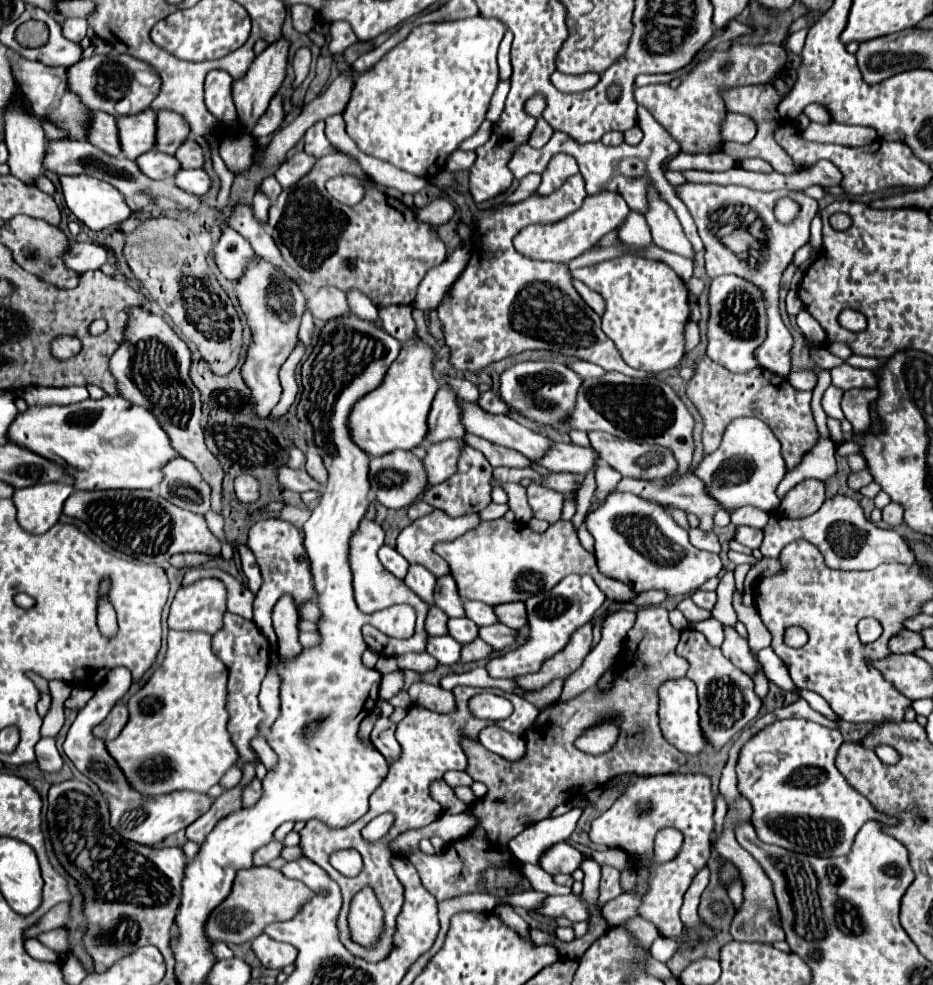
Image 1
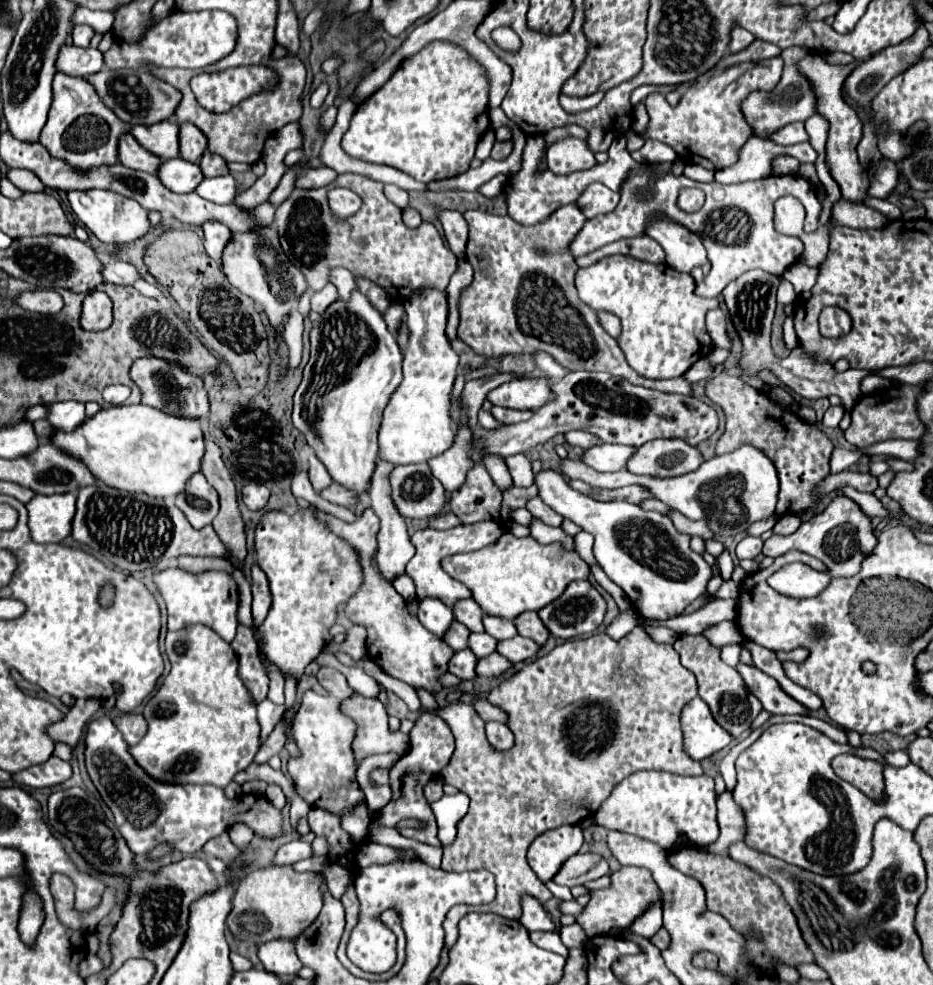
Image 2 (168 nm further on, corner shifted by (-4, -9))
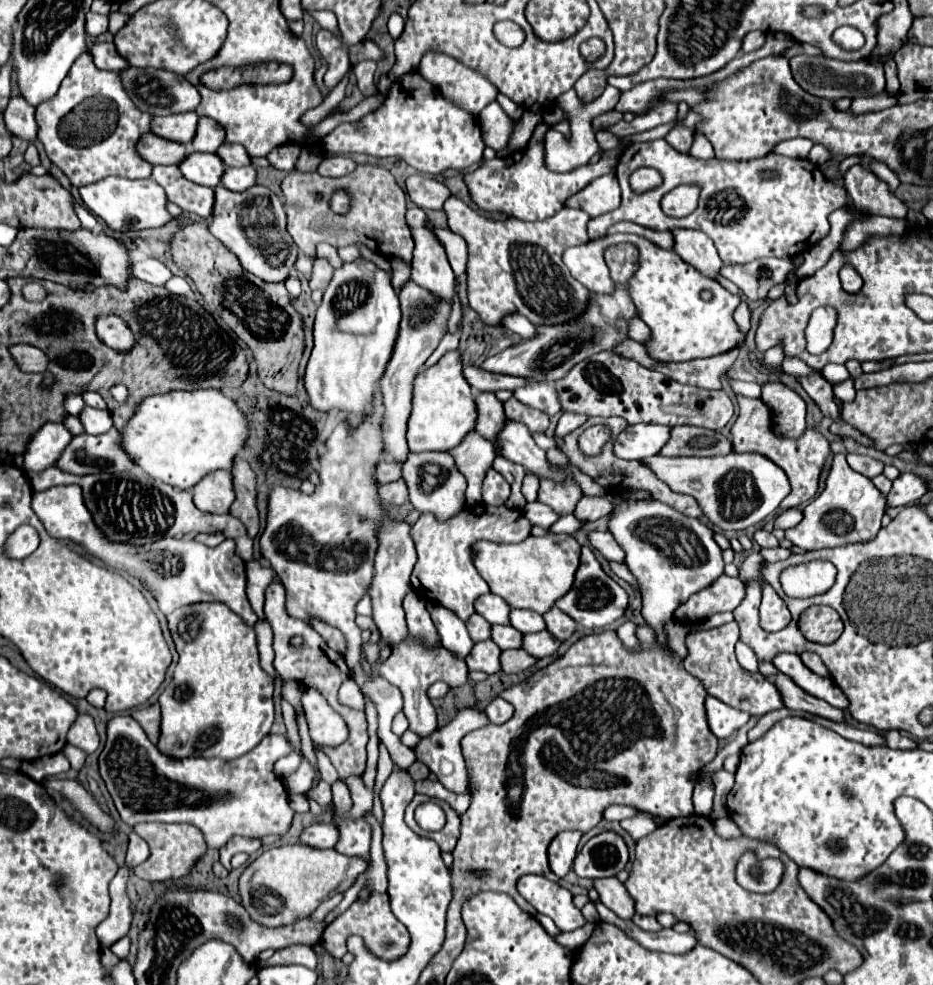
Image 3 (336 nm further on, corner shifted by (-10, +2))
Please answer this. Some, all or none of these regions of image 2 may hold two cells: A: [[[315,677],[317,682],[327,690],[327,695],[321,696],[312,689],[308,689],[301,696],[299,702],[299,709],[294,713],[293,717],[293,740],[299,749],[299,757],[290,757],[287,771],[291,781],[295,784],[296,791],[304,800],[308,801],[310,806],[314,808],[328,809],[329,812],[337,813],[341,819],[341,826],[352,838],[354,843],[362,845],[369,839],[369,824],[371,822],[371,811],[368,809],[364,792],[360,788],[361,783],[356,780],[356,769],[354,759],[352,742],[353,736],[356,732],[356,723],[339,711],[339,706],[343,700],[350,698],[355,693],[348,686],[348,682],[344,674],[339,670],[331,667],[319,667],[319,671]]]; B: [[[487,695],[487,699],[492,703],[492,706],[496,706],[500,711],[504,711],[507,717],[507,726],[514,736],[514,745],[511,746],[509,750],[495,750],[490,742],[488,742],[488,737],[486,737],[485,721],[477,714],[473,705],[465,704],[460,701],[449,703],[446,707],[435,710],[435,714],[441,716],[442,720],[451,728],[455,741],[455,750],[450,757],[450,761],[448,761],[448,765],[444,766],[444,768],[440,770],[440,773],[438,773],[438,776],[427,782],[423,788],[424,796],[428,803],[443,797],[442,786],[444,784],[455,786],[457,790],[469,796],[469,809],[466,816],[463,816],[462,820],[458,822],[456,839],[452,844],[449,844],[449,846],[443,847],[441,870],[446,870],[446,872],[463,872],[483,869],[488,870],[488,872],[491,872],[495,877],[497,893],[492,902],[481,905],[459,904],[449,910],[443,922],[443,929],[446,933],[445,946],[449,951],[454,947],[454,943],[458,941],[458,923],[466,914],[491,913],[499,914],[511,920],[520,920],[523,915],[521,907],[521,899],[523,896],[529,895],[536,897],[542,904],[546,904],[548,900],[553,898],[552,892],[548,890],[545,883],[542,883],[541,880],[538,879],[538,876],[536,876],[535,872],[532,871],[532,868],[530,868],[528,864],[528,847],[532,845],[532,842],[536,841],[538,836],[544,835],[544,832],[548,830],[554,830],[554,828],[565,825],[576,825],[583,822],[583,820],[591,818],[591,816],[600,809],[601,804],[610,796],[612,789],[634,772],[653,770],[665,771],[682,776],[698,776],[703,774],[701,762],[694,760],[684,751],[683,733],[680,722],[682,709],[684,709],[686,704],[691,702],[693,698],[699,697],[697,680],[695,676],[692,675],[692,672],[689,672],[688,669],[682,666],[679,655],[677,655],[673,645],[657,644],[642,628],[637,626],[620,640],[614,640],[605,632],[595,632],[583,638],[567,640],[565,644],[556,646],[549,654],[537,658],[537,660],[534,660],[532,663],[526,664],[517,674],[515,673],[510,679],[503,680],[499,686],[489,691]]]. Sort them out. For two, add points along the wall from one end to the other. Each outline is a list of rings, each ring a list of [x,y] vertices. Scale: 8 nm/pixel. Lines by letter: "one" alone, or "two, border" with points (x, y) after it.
A: one
B: one

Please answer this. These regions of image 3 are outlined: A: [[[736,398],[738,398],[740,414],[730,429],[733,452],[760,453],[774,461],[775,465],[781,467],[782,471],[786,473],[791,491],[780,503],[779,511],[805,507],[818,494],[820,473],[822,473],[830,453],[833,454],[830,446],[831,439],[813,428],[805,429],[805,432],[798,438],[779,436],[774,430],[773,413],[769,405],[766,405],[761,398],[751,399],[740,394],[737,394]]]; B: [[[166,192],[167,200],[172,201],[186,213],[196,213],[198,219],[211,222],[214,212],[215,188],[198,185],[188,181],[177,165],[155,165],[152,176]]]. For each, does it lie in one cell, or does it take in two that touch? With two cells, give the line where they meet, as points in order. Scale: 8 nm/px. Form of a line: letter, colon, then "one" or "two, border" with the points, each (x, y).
A: one
B: one

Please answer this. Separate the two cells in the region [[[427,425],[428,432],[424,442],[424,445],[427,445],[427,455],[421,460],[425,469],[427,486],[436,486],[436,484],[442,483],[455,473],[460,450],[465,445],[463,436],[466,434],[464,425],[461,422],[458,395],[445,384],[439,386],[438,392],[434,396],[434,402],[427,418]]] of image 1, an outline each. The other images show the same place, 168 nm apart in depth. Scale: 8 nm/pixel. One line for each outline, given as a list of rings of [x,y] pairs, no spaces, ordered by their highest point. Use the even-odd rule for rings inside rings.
[[[445,384],[439,386],[427,418],[428,432],[424,445],[442,443],[447,439],[463,439],[466,434],[461,422],[457,393]]]
[[[447,439],[445,442],[427,446],[427,455],[421,459],[427,486],[436,486],[455,473],[463,445],[465,445],[463,439]]]

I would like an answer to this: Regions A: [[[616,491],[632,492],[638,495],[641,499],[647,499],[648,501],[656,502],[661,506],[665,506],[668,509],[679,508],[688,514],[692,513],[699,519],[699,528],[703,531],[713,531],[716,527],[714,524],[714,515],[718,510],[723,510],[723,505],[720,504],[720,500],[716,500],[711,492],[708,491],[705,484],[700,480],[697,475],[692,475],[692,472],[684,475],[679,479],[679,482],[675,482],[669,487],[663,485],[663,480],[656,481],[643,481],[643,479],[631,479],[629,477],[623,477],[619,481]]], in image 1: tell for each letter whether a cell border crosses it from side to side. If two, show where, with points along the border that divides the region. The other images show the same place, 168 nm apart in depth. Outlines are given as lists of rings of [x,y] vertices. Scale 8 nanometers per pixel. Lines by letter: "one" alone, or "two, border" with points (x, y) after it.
A: one

